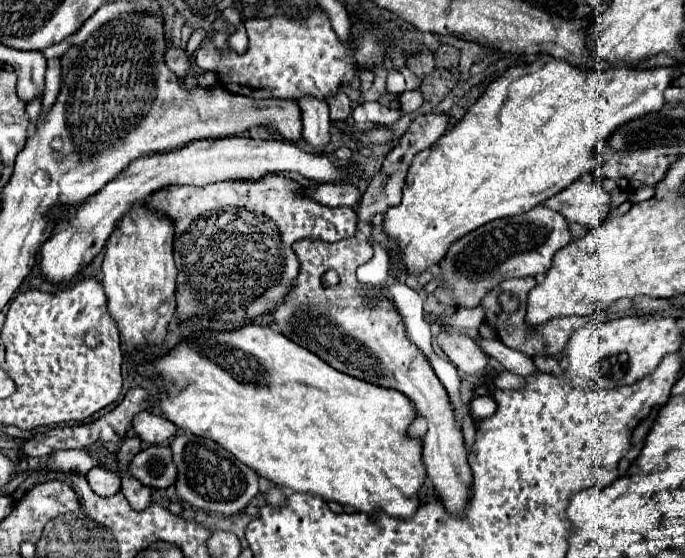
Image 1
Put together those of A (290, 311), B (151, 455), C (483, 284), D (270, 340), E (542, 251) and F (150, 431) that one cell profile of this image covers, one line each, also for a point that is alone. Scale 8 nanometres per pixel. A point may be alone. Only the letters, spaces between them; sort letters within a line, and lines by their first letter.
A
B
C E
D
F

